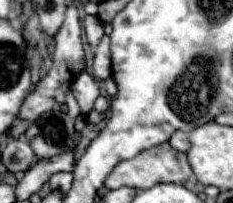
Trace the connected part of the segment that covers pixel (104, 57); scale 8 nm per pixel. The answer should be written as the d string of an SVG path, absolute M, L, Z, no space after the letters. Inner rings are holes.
M104 35L100 45L96 47L96 57L94 57L94 77L100 81L100 79L106 79L112 75L110 71L110 37Z

